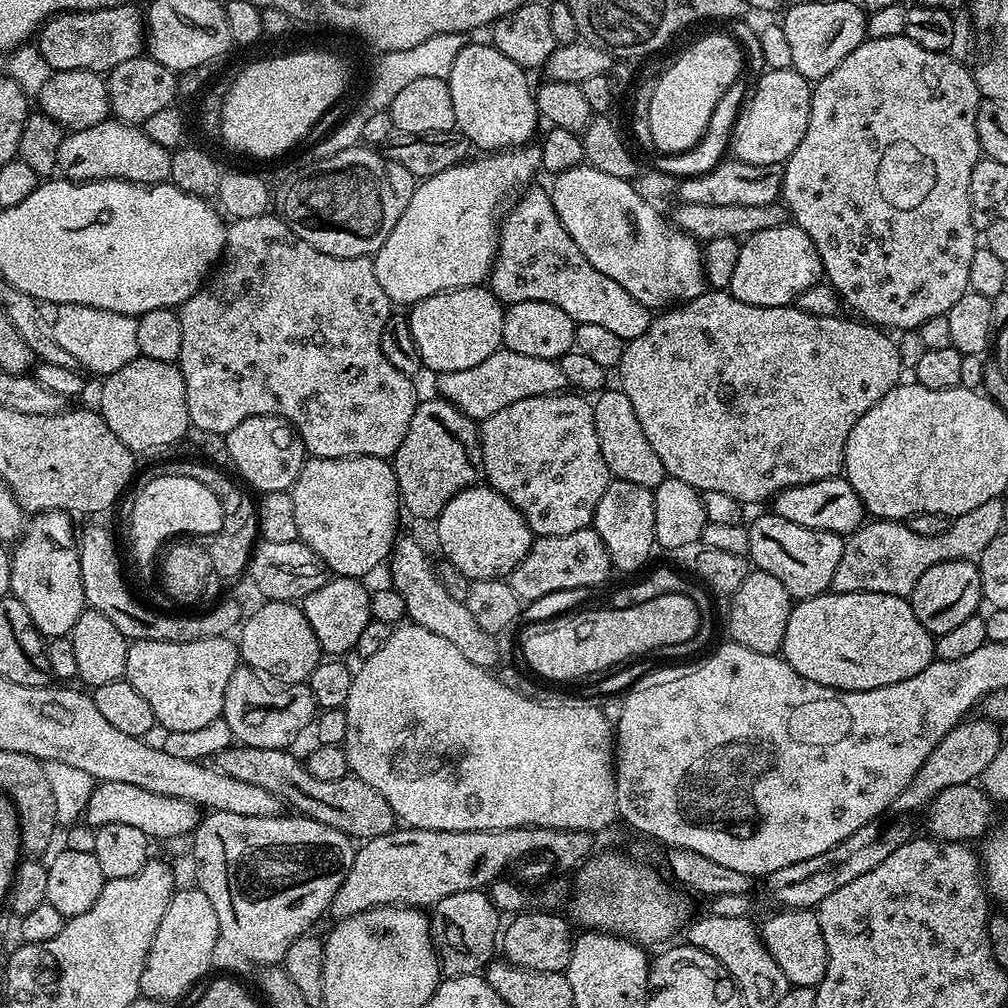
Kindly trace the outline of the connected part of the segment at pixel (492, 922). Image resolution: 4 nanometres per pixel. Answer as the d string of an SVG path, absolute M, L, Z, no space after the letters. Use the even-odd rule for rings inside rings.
M466 890L462 894L450 894L442 902L432 905L430 923L432 943L440 958L440 971L445 977L474 976L487 969L498 941L502 936L502 913L484 890Z

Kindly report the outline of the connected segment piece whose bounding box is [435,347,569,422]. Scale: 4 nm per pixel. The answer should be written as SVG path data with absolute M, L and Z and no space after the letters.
M506 347L490 354L486 362L470 366L470 370L441 372L435 377L439 399L448 400L455 408L462 410L471 420L482 422L490 414L498 414L510 402L522 402L522 398L552 396L569 387L566 374L562 374L559 363L546 358L530 358L530 354L518 354Z

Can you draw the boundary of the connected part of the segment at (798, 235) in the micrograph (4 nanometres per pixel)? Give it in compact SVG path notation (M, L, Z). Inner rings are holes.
M795 222L782 226L774 226L770 230L758 230L752 236L743 237L738 250L738 266L734 277L734 294L742 302L750 302L750 306L782 306L789 307L810 286L821 283L824 276L822 258L806 230L802 230Z

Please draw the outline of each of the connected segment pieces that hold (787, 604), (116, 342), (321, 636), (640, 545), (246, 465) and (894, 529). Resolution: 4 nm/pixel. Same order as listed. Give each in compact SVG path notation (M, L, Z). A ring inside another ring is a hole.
M759 570L749 571L746 582L738 586L738 590L730 598L732 604L728 608L728 632L731 643L741 644L758 654L777 655L783 649L786 622L790 618L790 610L794 597L788 593L786 586L774 578L774 574L766 574Z
M53 304L47 311L43 313L43 318L54 342L74 354L81 369L97 372L97 377L103 378L114 370L122 370L126 362L134 362L140 355L137 317L81 304Z
M333 575L314 594L306 594L302 601L302 607L306 614L306 622L310 622L310 630L314 630L314 638L318 638L321 653L332 658L347 657L347 652L351 653L355 649L358 638L362 635L362 630L372 619L370 610L370 592L364 589L365 581L354 576Z
M609 479L606 494L598 498L596 513L591 527L602 538L606 550L612 559L612 567L619 572L639 573L644 563L652 556L652 548L657 547L654 534L654 498L653 489L646 486L634 486L634 482L622 482Z
M281 416L246 418L246 422L238 422L238 426L228 432L224 441L232 459L231 467L237 468L239 479L245 485L248 483L250 487L257 488L257 493L289 491L304 469L304 444L295 428Z
M1000 498L982 502L982 506L974 506L974 510L955 517L950 527L937 536L914 534L907 523L899 520L873 519L861 524L844 540L842 559L838 562L838 570L834 570L831 591L911 597L918 578L922 578L930 566L951 560L975 561L986 550L986 546L994 542L1006 524L1002 518L1004 503Z

